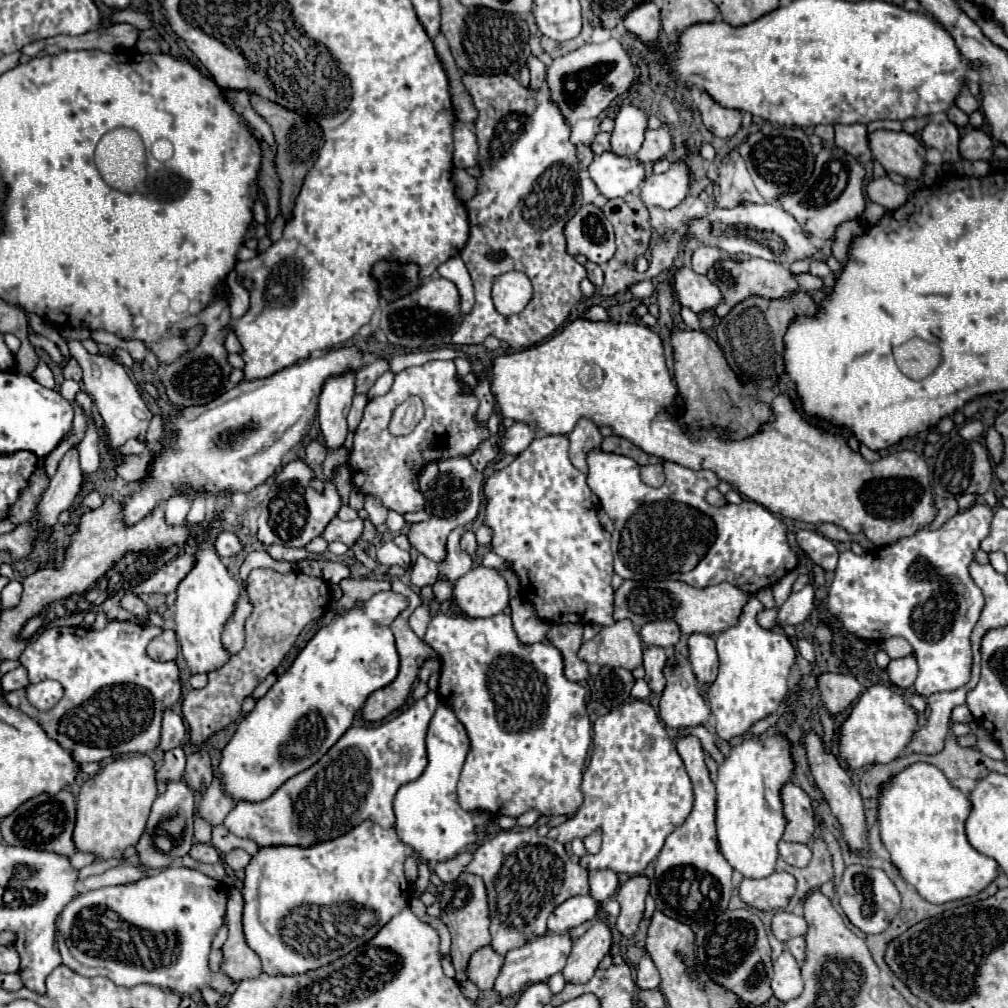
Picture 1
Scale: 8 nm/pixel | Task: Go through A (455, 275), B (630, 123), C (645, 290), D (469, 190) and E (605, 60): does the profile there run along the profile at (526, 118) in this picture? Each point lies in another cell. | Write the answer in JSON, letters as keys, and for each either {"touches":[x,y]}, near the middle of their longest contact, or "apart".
{"A":{"touches":[472,284]},"B":"apart","C":"apart","D":{"touches":[476,190]},"E":{"touches":[556,103]}}

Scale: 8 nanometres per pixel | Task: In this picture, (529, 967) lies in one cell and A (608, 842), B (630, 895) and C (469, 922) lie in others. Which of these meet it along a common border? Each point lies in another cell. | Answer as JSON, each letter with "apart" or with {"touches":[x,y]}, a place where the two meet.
{"A":"apart","B":"apart","C":"apart"}

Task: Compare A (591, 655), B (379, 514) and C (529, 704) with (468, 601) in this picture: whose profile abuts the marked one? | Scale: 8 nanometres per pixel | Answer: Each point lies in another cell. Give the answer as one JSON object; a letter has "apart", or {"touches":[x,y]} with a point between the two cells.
{"A":"apart","B":"apart","C":{"touches":[477,617]}}

